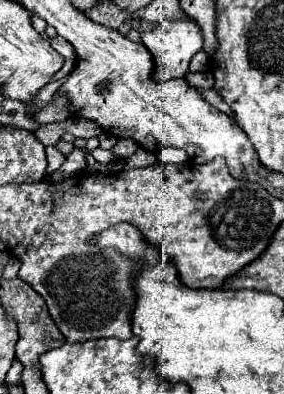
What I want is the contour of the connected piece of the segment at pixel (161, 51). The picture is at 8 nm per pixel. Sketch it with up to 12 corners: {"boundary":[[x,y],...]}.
{"boundary":[[191,19],[161,21],[141,43],[153,77],[185,77],[203,35]]}

